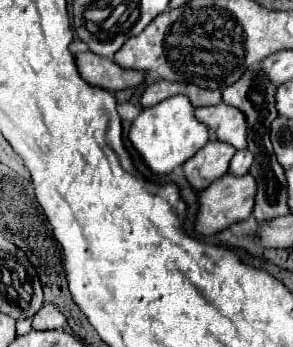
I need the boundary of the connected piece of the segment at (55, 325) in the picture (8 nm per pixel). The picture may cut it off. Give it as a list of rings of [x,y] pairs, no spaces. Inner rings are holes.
[[[43,305],[37,315],[33,317],[33,329],[37,331],[51,331],[61,329],[65,325],[65,317],[59,313],[55,305]]]

